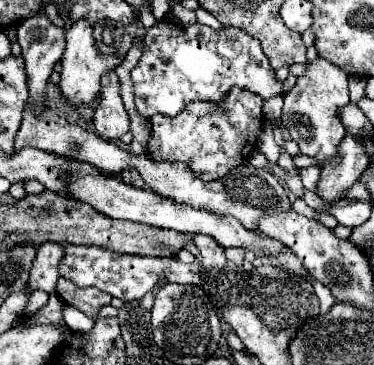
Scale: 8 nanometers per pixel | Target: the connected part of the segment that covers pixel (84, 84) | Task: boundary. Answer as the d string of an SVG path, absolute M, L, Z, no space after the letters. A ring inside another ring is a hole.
M80 18L80 22L72 22L72 26L66 32L66 50L62 56L62 72L60 72L60 90L66 98L66 102L82 104L92 102L100 90L100 78L108 74L108 70L114 70L122 60L116 56L106 56L96 48L96 42L92 38L92 30L84 28L84 24L90 24L86 18Z

